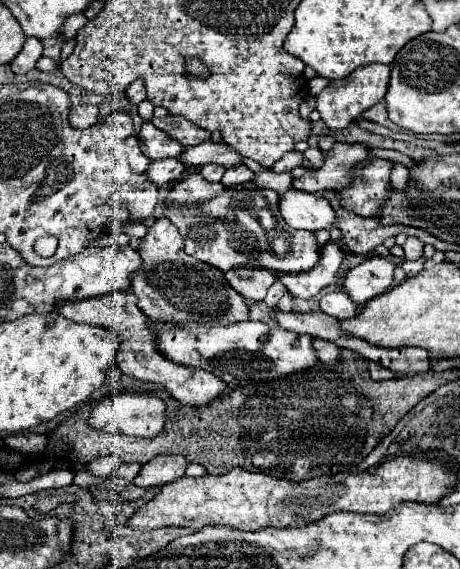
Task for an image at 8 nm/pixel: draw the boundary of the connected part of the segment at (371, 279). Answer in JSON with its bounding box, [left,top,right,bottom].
[342,257,396,305]

